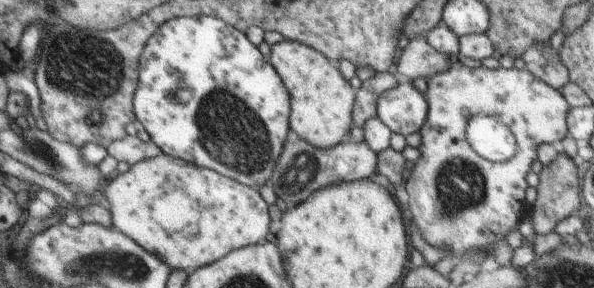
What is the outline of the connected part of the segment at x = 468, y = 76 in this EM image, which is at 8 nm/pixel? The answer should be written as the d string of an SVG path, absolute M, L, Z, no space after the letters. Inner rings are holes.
M459 60L455 63L452 63L451 67L447 71L441 71L441 73L435 73L433 77L429 77L426 79L427 83L427 91L423 93L424 98L427 100L428 105L428 114L423 126L418 131L421 136L421 143L419 145L419 151L421 151L421 157L419 157L419 161L415 163L412 171L407 175L406 179L406 191L409 195L408 201L408 216L412 218L413 222L419 229L419 233L421 233L421 237L423 237L423 241L429 243L433 247L437 248L440 245L443 247L448 247L451 253L455 256L456 260L460 259L465 255L465 253L469 253L469 251L473 251L473 249L477 249L477 251L485 251L485 253L492 253L494 248L501 243L501 241L505 242L507 239L507 235L511 233L511 231L518 229L518 220L517 214L521 213L521 209L523 209L523 199L525 199L525 191L527 191L527 173L532 171L533 161L537 160L537 147L541 145L541 143L554 143L559 145L561 140L568 135L567 126L566 126L566 115L570 110L569 105L567 105L567 101L563 99L563 95L559 93L559 90L553 89L553 87L549 87L546 83L539 81L536 77L531 75L530 71L527 71L527 68L523 70L513 68L504 68L499 66L497 69L489 69L486 66L481 66L479 68L470 68L465 66L463 63L459 62ZM492 115L500 120L501 123L508 124L509 131L512 131L514 138L516 139L516 152L513 154L511 159L508 159L504 162L492 162L487 161L484 157L481 157L478 153L475 153L475 150L469 145L467 141L467 125L469 125L469 120L472 117L479 116L488 116Z

